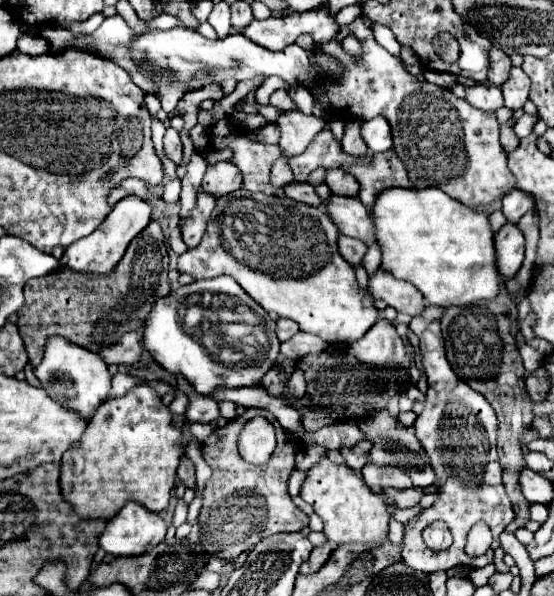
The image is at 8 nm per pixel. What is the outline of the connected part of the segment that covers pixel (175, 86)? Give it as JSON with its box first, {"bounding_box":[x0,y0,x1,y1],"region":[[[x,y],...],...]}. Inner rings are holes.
{"bounding_box":[41,16,313,114],"region":[[[121,16],[105,18],[105,22],[93,34],[73,36],[69,30],[59,26],[47,26],[41,34],[47,38],[51,52],[61,52],[69,48],[89,48],[93,54],[115,62],[117,66],[127,70],[131,80],[143,92],[159,98],[161,108],[169,114],[175,110],[177,102],[189,92],[187,82],[193,76],[197,76],[197,72],[207,72],[211,80],[219,84],[223,84],[227,78],[241,82],[257,74],[281,76],[291,86],[301,86],[303,82],[313,78],[309,54],[299,44],[287,46],[287,50],[281,52],[271,52],[263,50],[261,46],[255,46],[255,42],[251,42],[243,34],[231,34],[225,40],[209,40],[197,34],[195,30],[187,28],[169,28],[169,30],[147,28],[143,34],[137,34],[135,30],[129,28],[129,24]]]}

